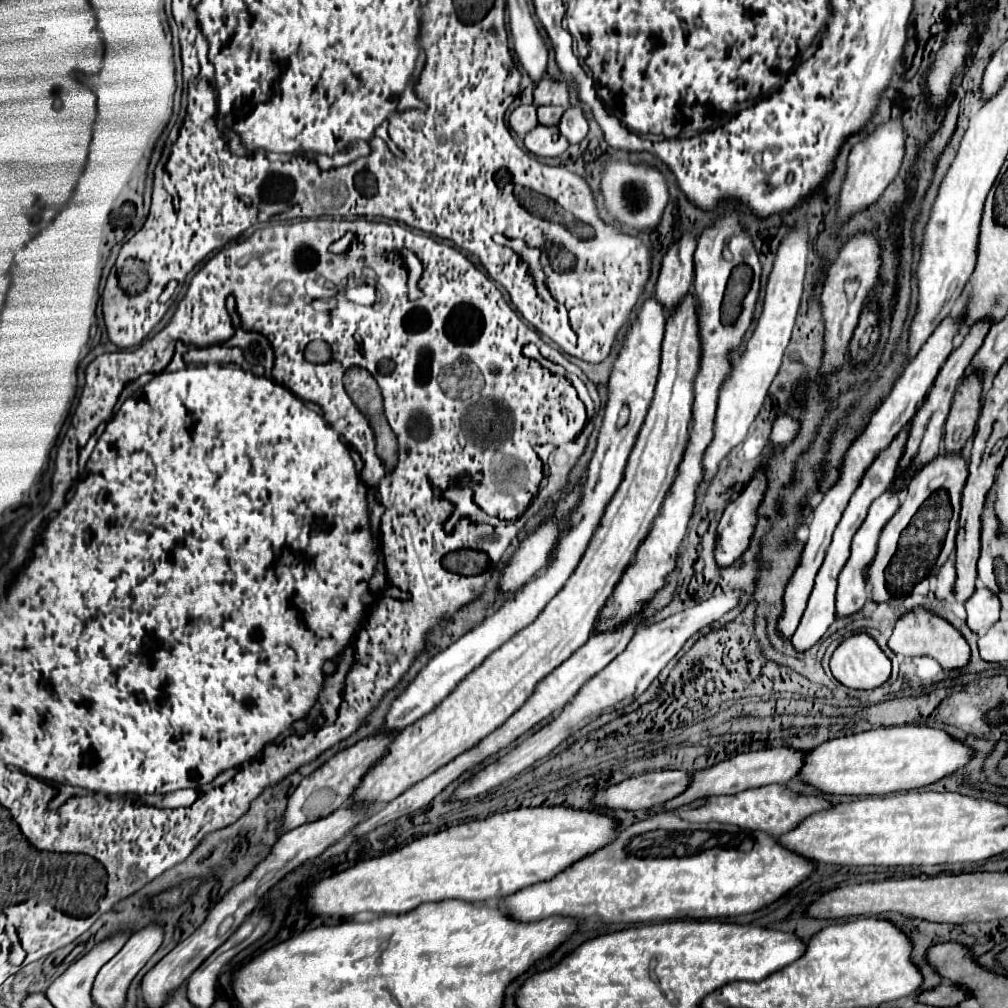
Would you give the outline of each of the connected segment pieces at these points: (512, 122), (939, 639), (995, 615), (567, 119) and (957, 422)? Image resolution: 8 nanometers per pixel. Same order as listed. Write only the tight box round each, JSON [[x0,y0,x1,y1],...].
[[509,106,537,138],[889,606,969,670],[965,586,999,636],[557,106,587,144],[945,376,983,452]]

